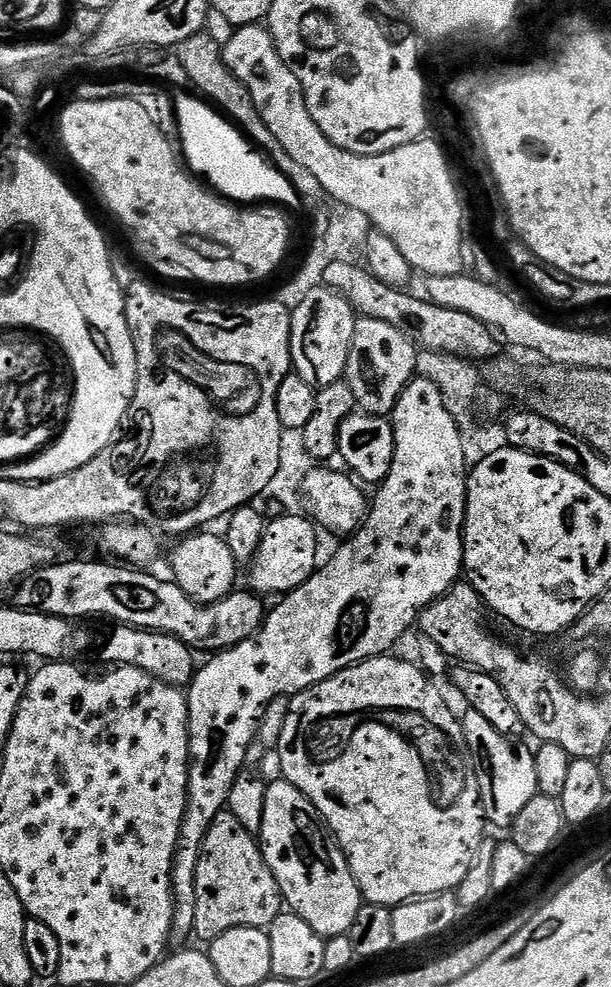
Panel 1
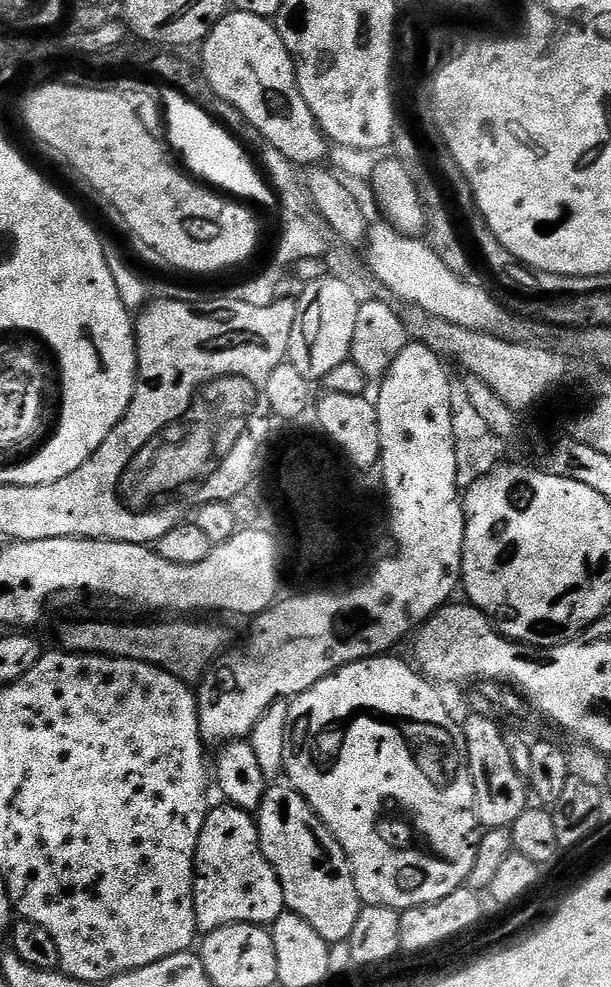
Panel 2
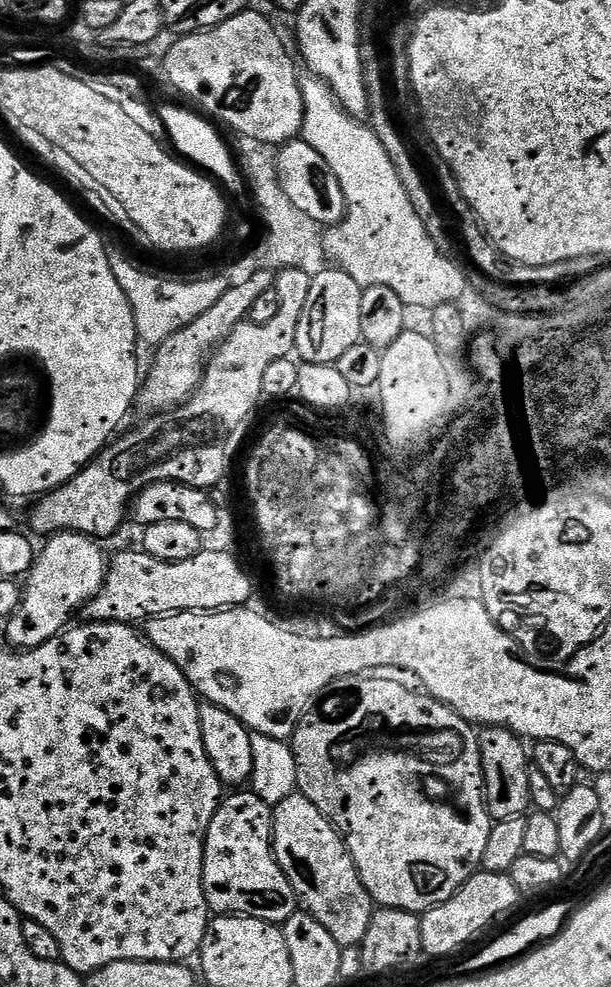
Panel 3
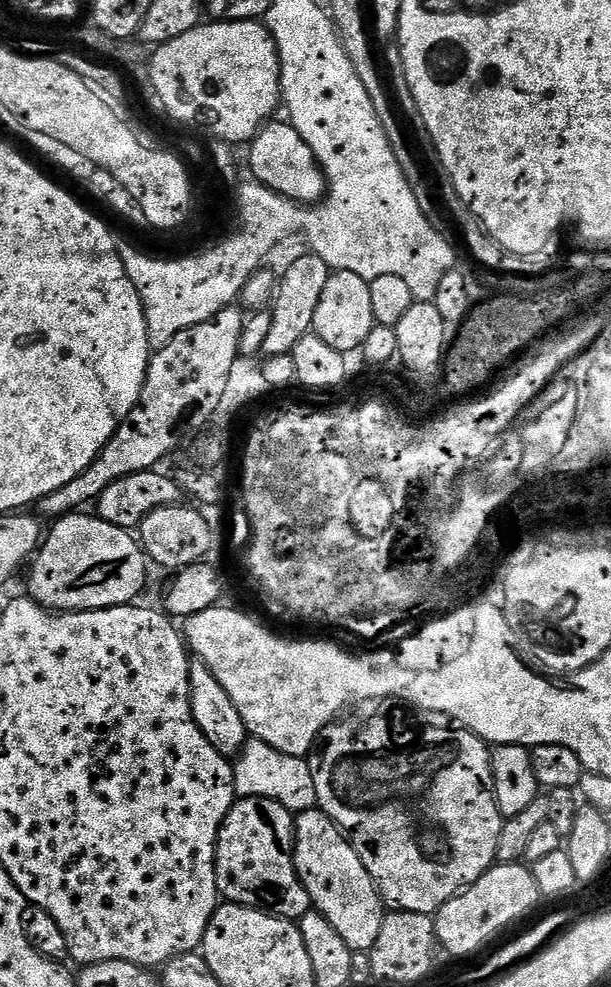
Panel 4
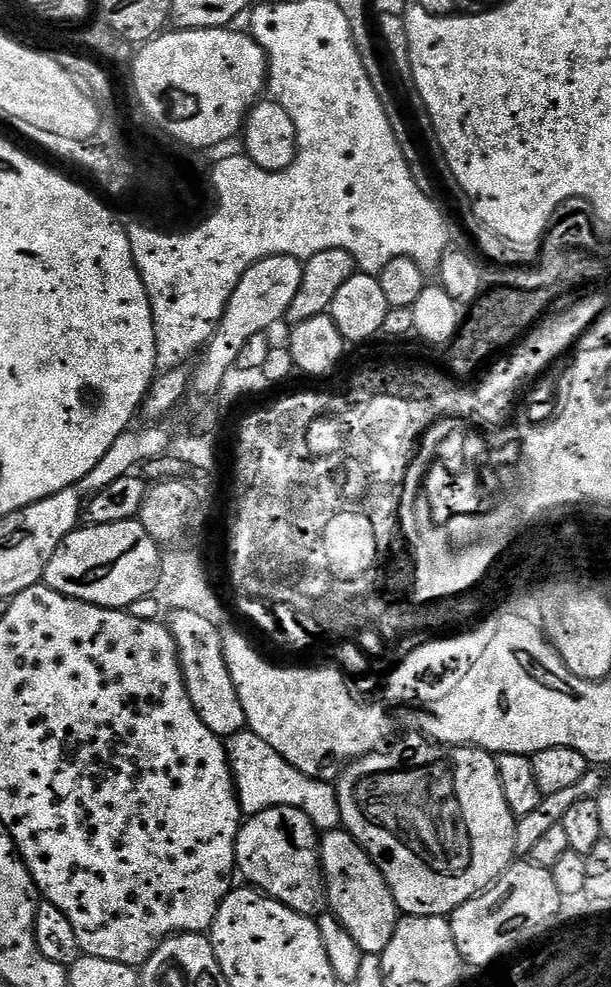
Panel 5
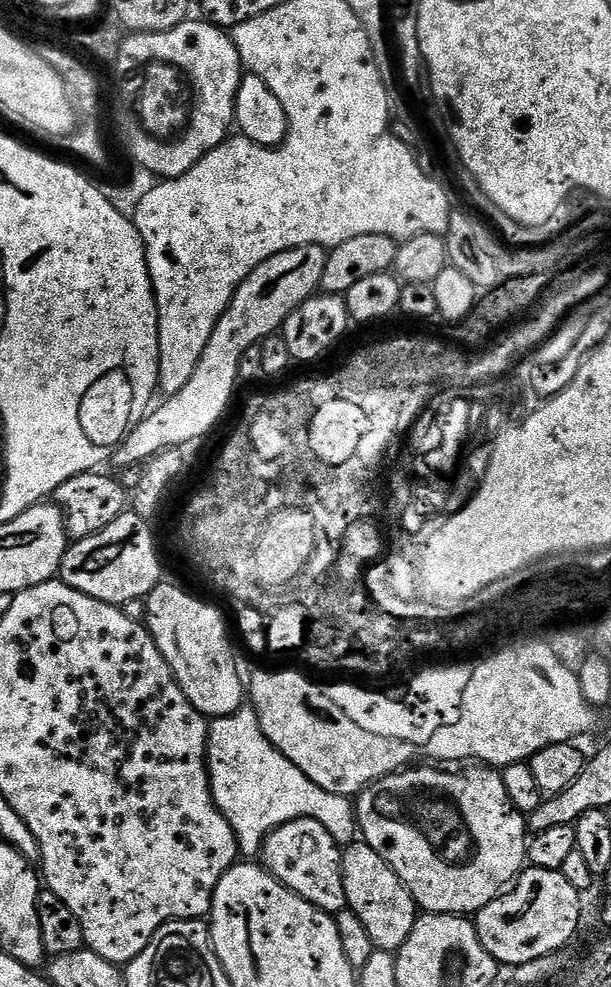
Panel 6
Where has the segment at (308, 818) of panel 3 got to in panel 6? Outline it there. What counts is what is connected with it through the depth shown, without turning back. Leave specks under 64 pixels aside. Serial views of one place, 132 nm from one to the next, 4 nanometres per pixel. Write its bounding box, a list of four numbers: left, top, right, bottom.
[343,842,418,953]

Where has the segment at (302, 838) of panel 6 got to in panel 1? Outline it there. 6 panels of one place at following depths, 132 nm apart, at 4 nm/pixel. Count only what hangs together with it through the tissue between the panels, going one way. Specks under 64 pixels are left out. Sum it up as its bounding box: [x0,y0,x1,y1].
[192,810,282,942]

